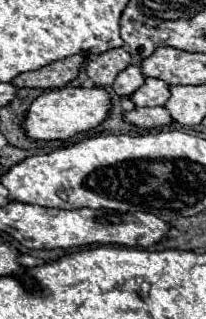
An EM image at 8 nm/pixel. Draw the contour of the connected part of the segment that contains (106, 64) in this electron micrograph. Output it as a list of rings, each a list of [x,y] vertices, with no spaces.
[[[109,49],[93,57],[91,61],[87,61],[85,73],[89,75],[89,79],[95,81],[95,85],[107,87],[115,81],[115,75],[123,71],[129,63],[131,63],[131,57],[125,49]]]

